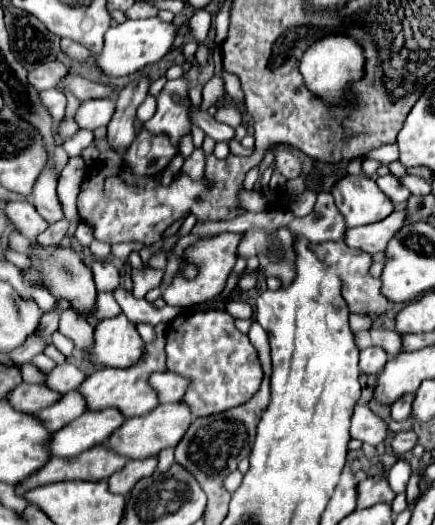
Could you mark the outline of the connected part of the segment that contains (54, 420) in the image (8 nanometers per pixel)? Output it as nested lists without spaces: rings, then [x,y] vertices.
[[[68,392],[68,394],[62,394],[58,402],[40,410],[34,416],[44,424],[48,432],[56,432],[68,422],[72,422],[74,418],[82,416],[84,412],[86,412],[86,404],[82,402],[82,396],[78,392]]]

